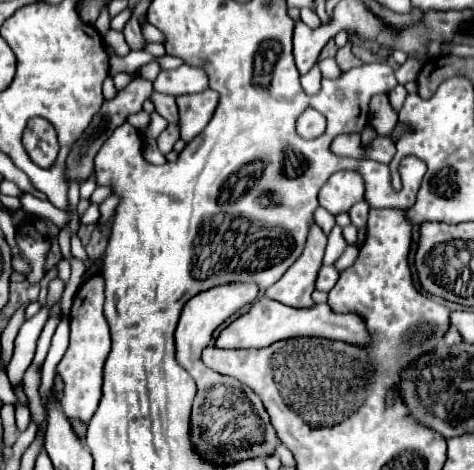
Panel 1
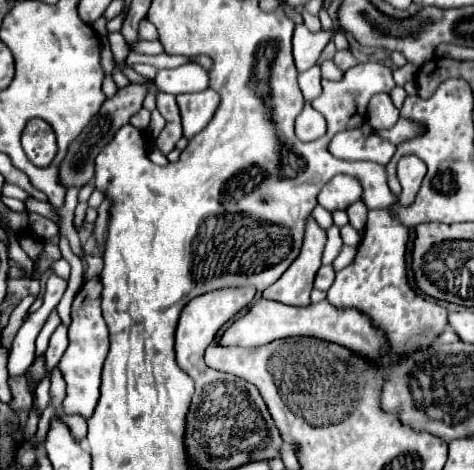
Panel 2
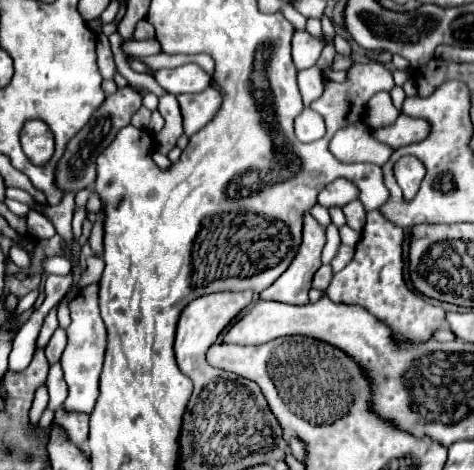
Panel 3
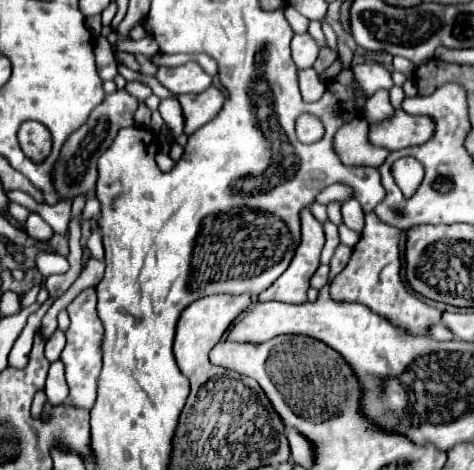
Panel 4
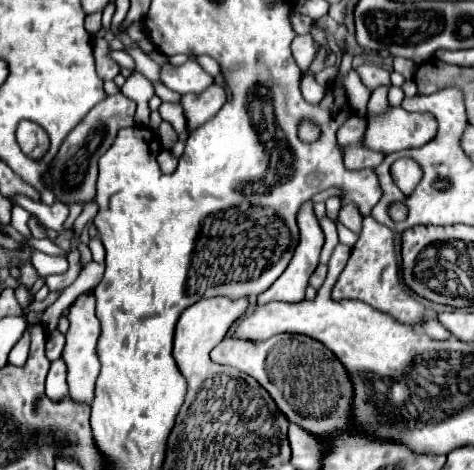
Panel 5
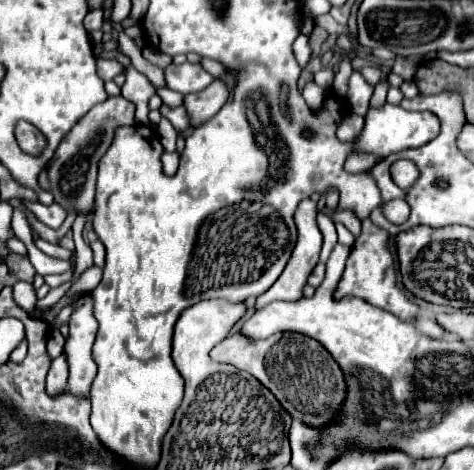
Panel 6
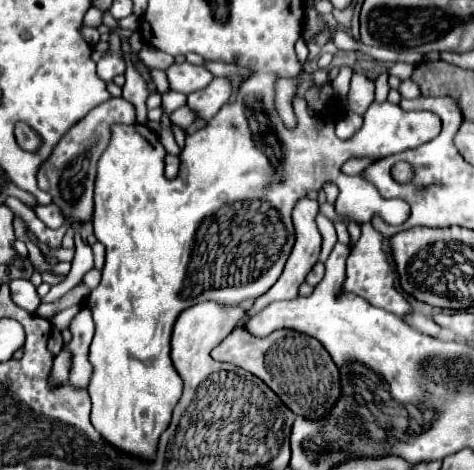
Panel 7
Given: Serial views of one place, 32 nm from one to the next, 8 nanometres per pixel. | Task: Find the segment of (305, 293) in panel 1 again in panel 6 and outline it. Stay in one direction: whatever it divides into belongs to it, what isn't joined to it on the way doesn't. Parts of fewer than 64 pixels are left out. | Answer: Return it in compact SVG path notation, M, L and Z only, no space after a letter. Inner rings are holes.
M302 200L300 202L300 208L296 210L296 228L298 228L298 242L296 242L296 248L292 252L292 258L286 266L286 270L282 272L282 276L264 292L258 296L256 300L256 308L262 308L274 300L286 300L286 302L294 302L294 300L300 300L302 298L302 288L306 286L306 280L310 276L310 272L314 270L314 266L318 264L318 254L320 254L320 246L322 246L322 232L316 224L316 202L314 200Z

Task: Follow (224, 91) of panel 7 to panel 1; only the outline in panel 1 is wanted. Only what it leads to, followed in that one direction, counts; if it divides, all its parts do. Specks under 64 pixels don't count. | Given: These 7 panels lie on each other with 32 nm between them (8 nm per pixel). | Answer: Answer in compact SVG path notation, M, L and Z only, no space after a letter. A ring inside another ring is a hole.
M208 88L200 94L184 94L176 98L176 102L180 108L180 120L178 120L180 138L184 142L190 142L210 122L212 112L216 110L218 104L218 94Z

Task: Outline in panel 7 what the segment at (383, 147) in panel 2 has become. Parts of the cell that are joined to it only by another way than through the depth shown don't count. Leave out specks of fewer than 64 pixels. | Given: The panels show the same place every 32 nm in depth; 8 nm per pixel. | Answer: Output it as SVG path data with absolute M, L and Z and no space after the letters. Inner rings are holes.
M348 112L348 114L344 114L344 116L338 120L338 124L336 124L336 136L338 136L340 140L348 140L348 138L352 138L360 128L362 128L362 116L360 116L360 114L354 114L354 112ZM352 158L348 162L344 162L342 166L342 172L350 174L350 176L356 176L356 174L362 174L374 160L370 158Z

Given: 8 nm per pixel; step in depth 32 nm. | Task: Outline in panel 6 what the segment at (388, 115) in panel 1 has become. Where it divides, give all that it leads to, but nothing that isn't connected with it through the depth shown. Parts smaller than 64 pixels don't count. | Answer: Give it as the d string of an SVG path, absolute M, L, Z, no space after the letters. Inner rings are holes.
M380 82L376 88L374 88L374 94L372 94L372 100L370 100L370 108L380 108L386 104L386 92L388 92L388 84L386 82Z

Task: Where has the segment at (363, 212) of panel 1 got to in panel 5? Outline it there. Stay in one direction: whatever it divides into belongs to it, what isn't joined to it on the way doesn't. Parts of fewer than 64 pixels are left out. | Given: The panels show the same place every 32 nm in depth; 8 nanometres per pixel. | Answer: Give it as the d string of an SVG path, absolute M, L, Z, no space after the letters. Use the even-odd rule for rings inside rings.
M348 202L348 204L342 206L342 210L340 210L340 222L346 228L354 230L356 234L360 232L360 228L362 228L362 214L358 212L358 206L354 202Z

